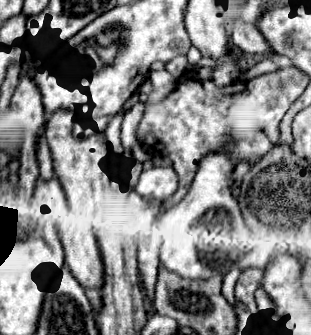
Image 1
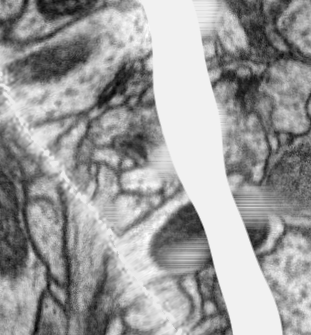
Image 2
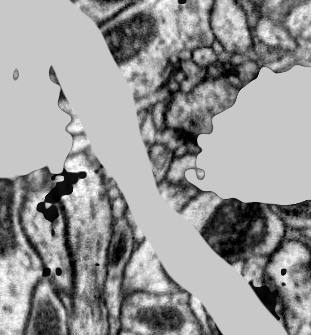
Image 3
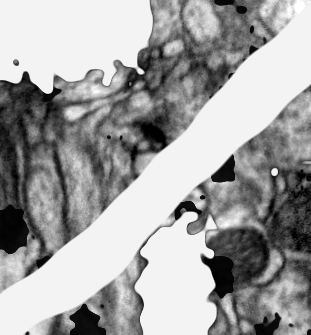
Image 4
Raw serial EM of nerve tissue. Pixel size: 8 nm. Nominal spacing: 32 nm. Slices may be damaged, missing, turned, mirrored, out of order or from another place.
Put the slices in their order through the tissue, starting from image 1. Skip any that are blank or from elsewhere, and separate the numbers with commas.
1, 3, 4, 2

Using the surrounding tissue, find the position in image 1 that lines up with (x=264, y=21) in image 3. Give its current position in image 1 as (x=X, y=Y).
(x=242, y=28)

